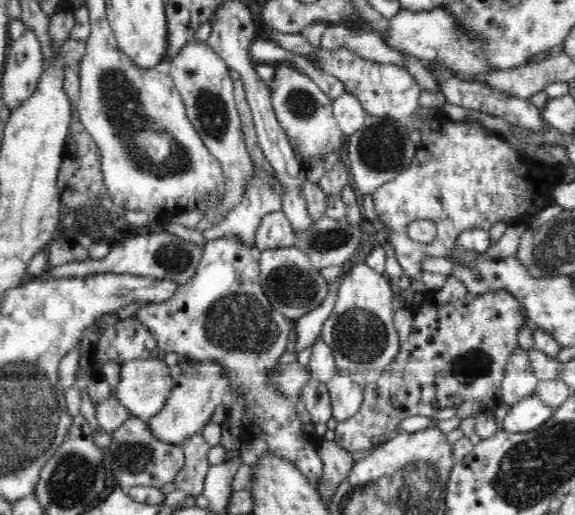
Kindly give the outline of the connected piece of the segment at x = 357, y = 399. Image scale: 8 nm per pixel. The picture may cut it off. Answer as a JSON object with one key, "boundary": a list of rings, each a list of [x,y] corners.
{"boundary":[[[337,372],[324,386],[330,398],[331,417],[338,424],[347,421],[347,418],[351,418],[355,412],[359,412],[364,396],[363,389],[346,374]]]}

